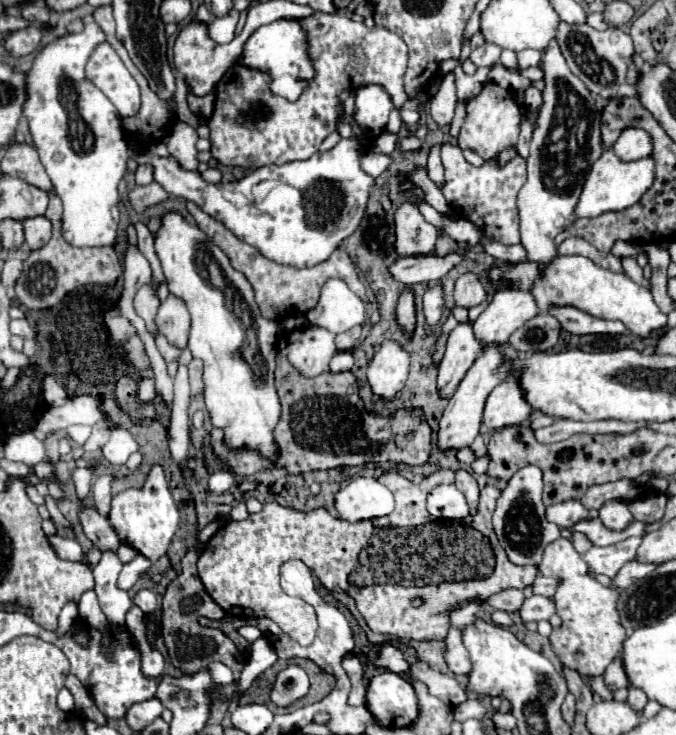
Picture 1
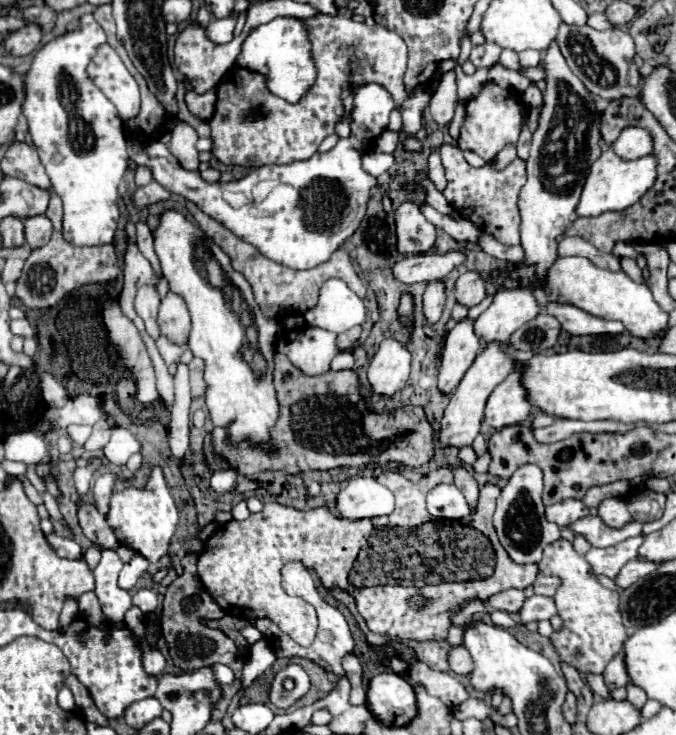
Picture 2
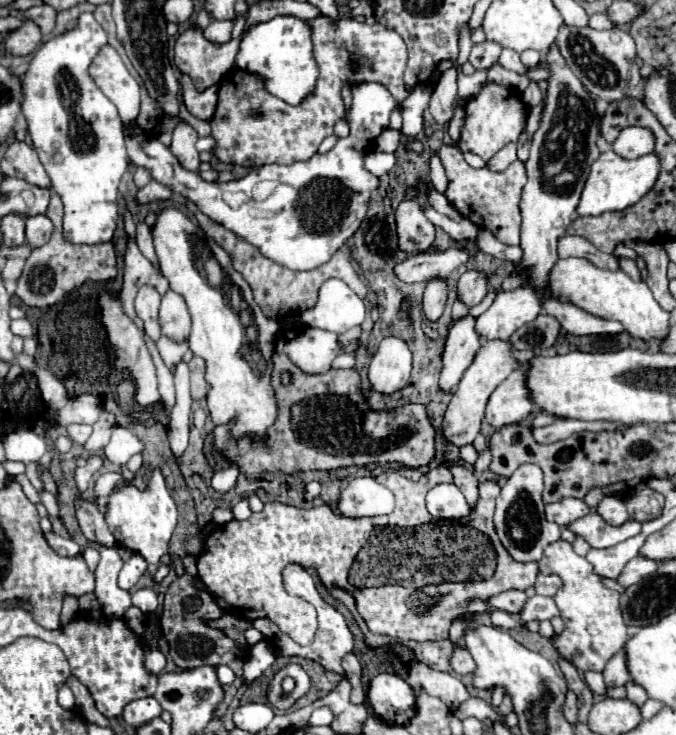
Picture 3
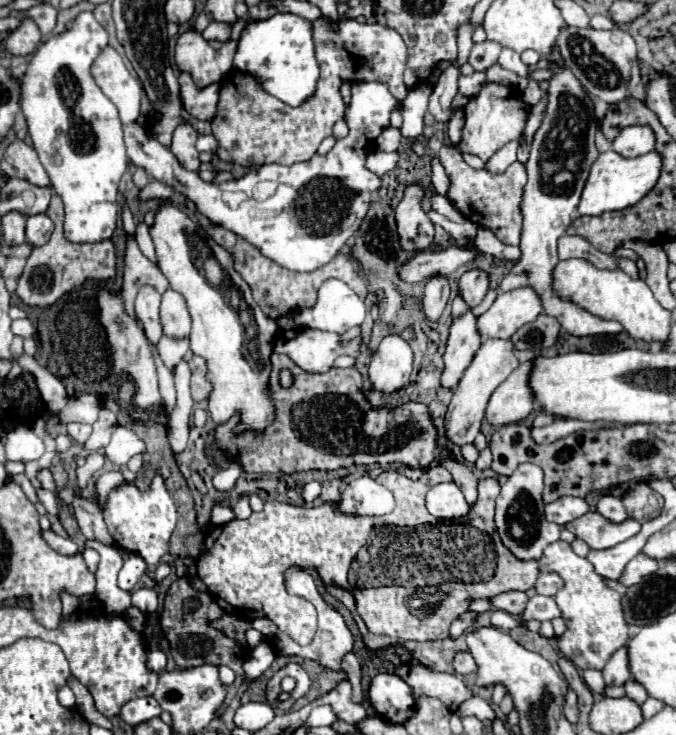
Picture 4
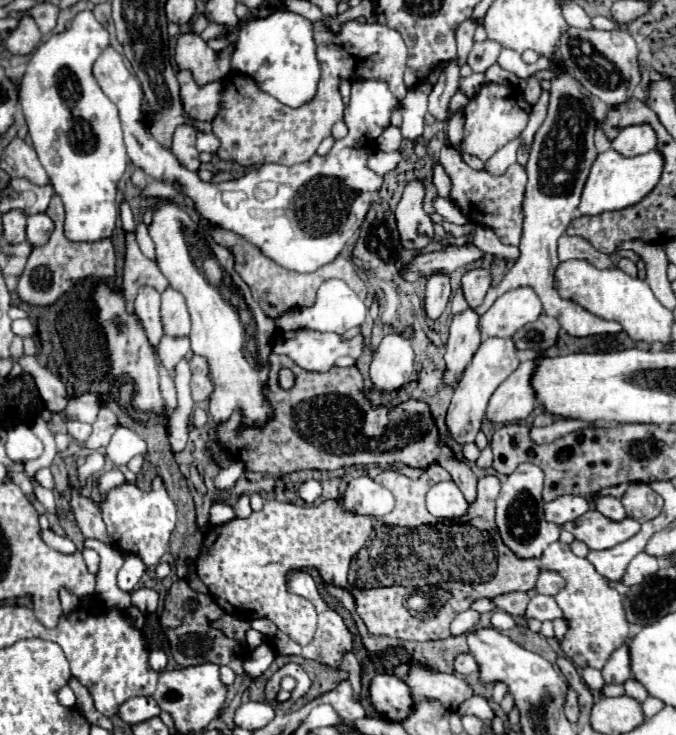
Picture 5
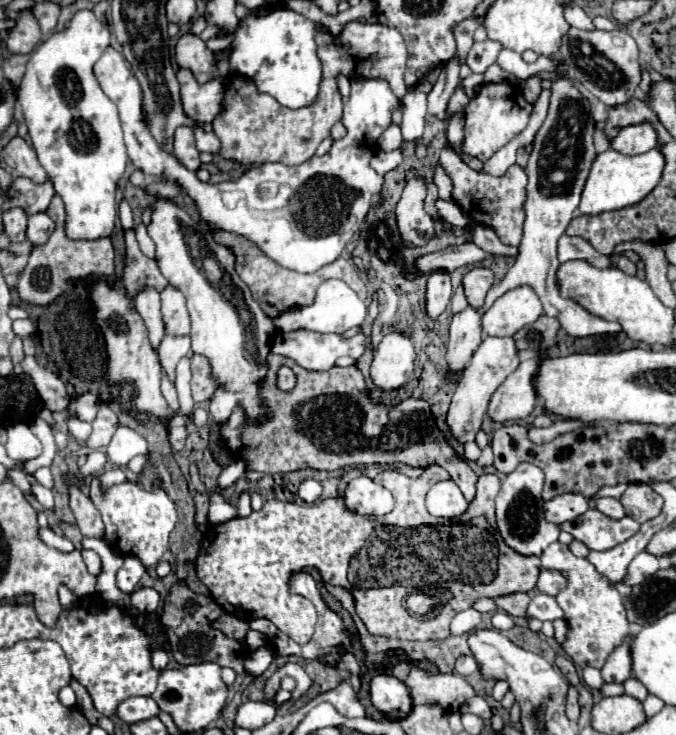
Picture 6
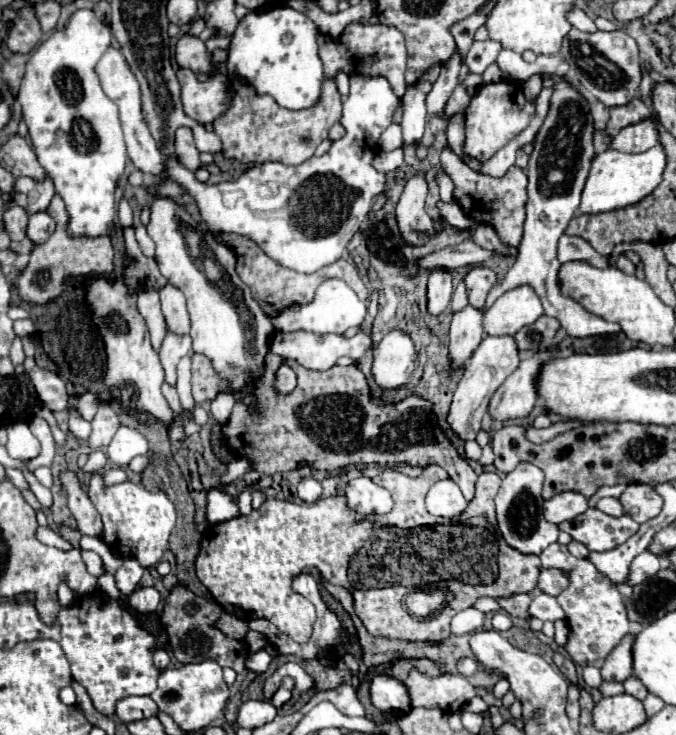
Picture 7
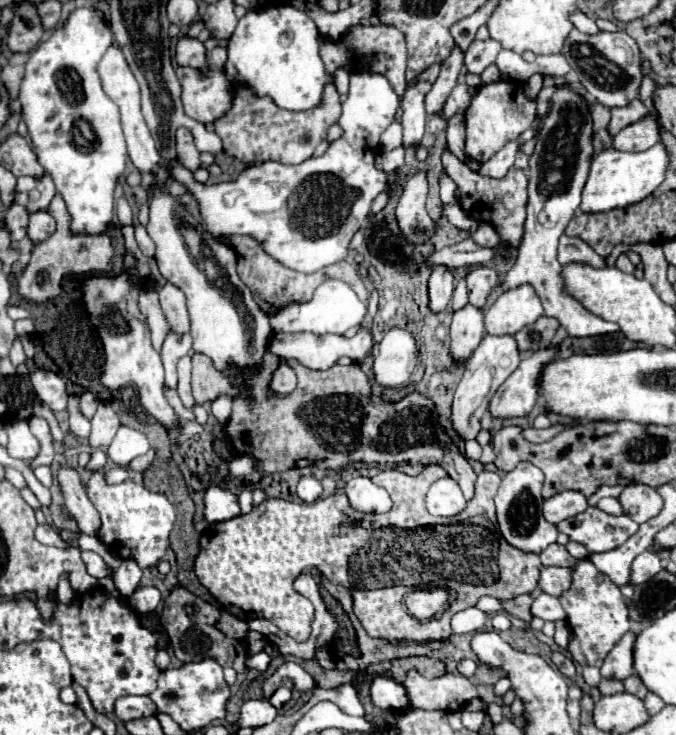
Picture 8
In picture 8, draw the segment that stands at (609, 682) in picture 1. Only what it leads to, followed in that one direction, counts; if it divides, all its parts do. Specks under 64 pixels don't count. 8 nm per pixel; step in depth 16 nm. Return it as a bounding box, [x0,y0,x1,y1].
[602,632,636,680]

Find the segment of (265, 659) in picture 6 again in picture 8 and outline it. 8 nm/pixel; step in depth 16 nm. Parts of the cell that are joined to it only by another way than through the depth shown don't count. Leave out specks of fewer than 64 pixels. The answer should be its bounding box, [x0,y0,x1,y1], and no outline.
[246,650,272,672]

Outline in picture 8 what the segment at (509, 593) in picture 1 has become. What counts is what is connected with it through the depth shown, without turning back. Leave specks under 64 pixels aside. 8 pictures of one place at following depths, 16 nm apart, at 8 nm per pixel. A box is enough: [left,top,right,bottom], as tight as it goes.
[500,594,532,622]

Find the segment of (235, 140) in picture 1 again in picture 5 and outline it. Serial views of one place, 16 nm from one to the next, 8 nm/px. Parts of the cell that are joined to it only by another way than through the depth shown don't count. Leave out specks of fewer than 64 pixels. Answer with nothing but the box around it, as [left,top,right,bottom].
[212,20,408,166]

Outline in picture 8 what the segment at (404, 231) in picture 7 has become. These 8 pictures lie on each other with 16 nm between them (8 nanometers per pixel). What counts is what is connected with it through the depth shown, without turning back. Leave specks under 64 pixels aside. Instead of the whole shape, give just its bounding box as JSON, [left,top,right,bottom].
[396,172,434,244]

